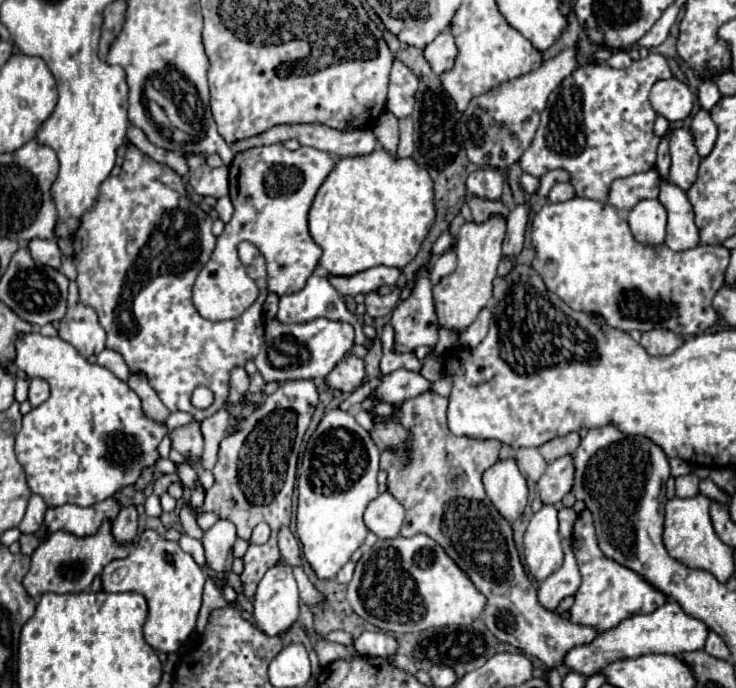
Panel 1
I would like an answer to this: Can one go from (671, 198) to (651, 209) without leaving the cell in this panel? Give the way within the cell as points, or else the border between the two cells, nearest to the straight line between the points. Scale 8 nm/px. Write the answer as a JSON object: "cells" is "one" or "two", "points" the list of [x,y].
{"cells":"two","points":[[658,198],[659,201],[661,201],[661,203],[665,206],[665,209],[667,210],[668,221],[666,228],[665,244]]}

